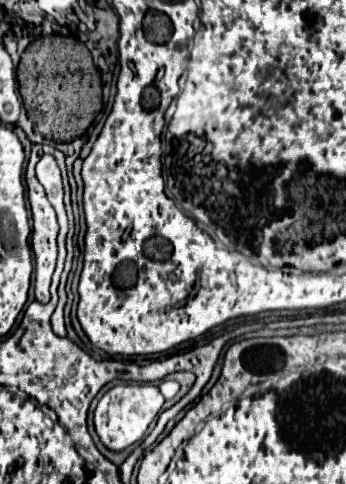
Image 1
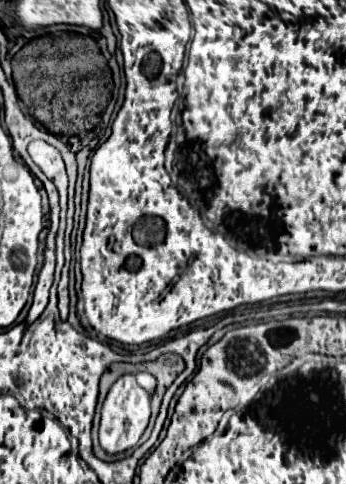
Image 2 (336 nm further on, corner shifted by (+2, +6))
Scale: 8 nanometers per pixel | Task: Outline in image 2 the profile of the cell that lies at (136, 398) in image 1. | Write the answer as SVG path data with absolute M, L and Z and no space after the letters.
M134 374L120 376L106 394L102 404L102 420L100 420L100 446L108 454L124 452L138 444L142 432L146 430L150 420L150 394L138 386Z

